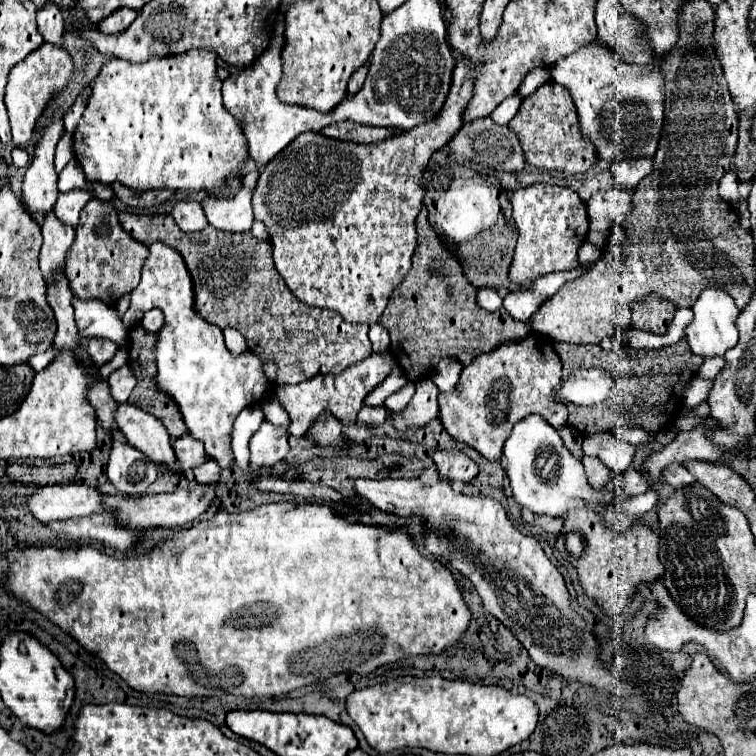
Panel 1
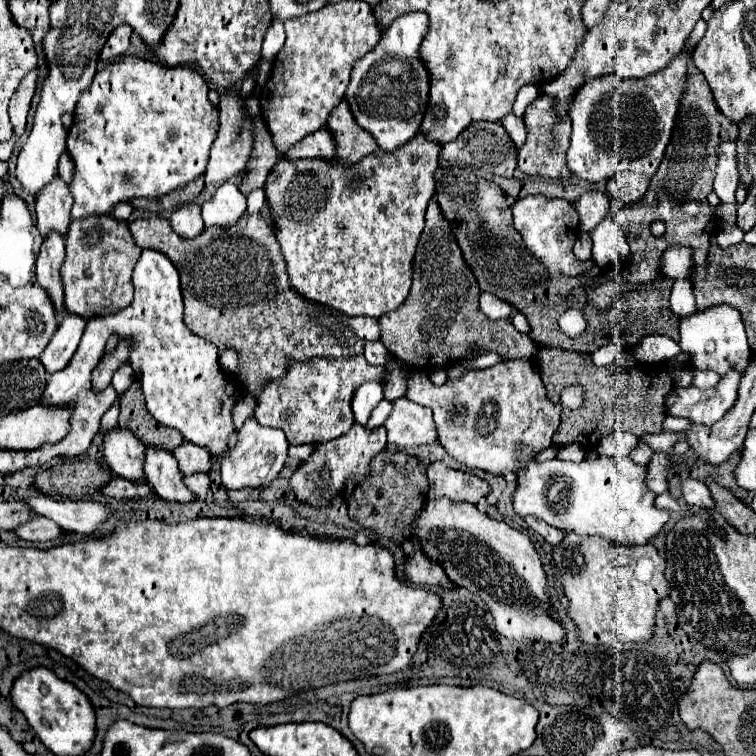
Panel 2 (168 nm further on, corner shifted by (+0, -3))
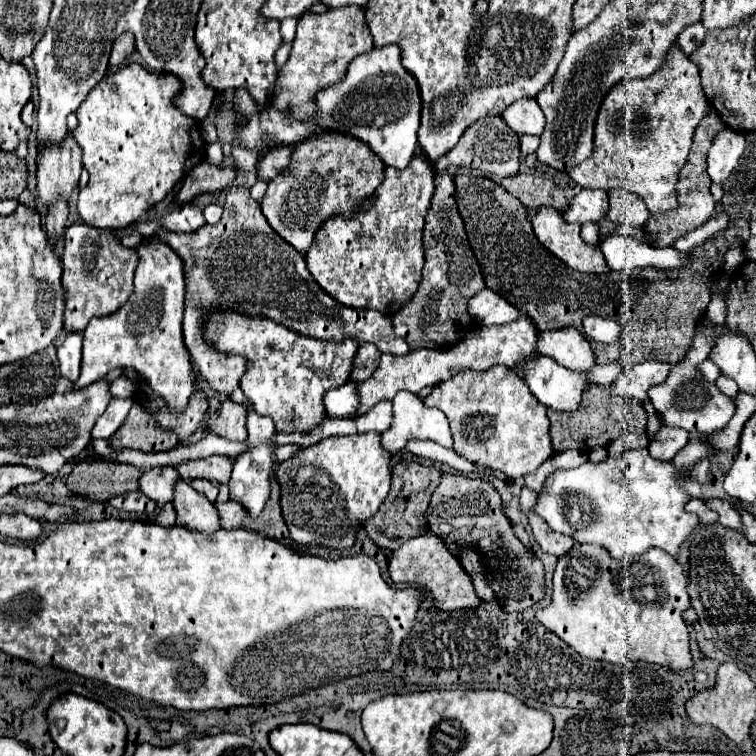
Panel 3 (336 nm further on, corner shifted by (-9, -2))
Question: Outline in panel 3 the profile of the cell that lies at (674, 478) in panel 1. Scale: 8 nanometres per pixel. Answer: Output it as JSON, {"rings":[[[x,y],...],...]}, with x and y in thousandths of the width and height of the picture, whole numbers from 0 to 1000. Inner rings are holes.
{"rings":[[[937,660],[931,665],[934,665],[934,671],[939,671],[942,676],[950,679],[950,692],[952,694],[966,697],[966,700],[981,700],[979,681],[963,663],[958,663],[958,660]]]}

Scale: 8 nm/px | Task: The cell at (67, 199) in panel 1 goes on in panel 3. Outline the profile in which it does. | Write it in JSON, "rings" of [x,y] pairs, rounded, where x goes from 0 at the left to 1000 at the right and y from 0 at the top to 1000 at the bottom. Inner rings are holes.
{"rings":[[[172,83],[159,89],[153,97],[140,99],[103,142],[103,168],[95,179],[108,197],[108,216],[119,229],[119,239],[106,250],[101,276],[114,298],[167,303],[201,271],[214,266],[249,226],[272,210],[272,187],[265,163],[233,142],[238,120],[241,107],[233,99],[196,94],[183,83]]]}

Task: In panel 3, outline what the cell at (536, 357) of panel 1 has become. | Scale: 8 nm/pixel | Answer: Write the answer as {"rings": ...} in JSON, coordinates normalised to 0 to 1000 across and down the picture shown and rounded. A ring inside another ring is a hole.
{"rings":[[[656,483],[646,491],[611,491],[585,504],[561,528],[563,538],[579,538],[595,557],[601,597],[627,615],[664,623],[672,634],[706,626],[733,597],[728,586],[728,557],[722,538],[706,528],[696,504],[672,485]]]}

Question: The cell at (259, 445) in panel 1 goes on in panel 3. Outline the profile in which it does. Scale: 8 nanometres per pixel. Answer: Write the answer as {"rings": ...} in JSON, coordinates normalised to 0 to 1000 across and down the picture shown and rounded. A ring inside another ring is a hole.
{"rings":[[[310,515],[302,522],[302,528],[320,533],[320,536],[328,536],[328,544],[331,544],[328,560],[325,560],[325,565],[328,565],[325,591],[328,594],[312,604],[310,623],[307,623],[307,631],[304,631],[304,660],[317,663],[328,673],[331,684],[339,684],[349,673],[349,668],[357,657],[357,647],[360,647],[357,644],[357,626],[362,623],[362,615],[365,615],[365,599],[362,597],[368,594],[368,589],[362,586],[362,575],[368,575],[368,570],[365,570],[362,557],[357,552],[344,552],[341,546],[336,546],[331,541],[331,533],[328,533],[328,528],[323,528],[320,515]]]}

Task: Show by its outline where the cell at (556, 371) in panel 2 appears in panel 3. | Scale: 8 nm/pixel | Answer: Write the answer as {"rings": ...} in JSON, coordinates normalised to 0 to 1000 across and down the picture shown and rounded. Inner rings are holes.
{"rings":[[[810,509],[802,512],[775,512],[775,522],[770,522],[770,538],[759,544],[759,549],[743,549],[738,544],[725,544],[728,552],[728,578],[730,591],[735,599],[765,594],[772,599],[780,599],[788,591],[802,591],[807,583],[817,581],[820,575],[836,570],[836,573],[854,573],[857,567],[857,544],[849,530],[841,528],[825,528],[817,522],[810,522]]]}

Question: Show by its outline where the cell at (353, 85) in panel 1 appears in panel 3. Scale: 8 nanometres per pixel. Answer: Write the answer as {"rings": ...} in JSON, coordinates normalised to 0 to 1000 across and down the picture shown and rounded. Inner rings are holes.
{"rings":[[[426,173],[392,192],[384,221],[354,242],[344,271],[357,300],[392,332],[402,335],[429,290],[447,282],[455,287],[468,284],[474,269],[489,261],[505,239],[508,216],[484,189],[466,179],[452,179],[452,173]]]}

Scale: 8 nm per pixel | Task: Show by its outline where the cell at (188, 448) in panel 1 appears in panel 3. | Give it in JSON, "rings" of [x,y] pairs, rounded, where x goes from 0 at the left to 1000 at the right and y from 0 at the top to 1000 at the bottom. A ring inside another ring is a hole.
{"rings":[[[280,602],[272,607],[241,610],[233,620],[243,636],[254,636],[259,631],[267,631],[267,634],[278,634],[286,639],[302,639],[304,626],[307,626],[307,612],[296,602]]]}

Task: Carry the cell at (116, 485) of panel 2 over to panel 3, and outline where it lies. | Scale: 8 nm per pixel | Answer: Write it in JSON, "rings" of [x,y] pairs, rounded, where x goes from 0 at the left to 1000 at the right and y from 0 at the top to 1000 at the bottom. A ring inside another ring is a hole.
{"rings":[[[172,649],[159,657],[151,657],[146,660],[146,668],[161,676],[172,676],[172,679],[201,679],[206,673],[206,665],[201,660],[193,660],[188,649]]]}

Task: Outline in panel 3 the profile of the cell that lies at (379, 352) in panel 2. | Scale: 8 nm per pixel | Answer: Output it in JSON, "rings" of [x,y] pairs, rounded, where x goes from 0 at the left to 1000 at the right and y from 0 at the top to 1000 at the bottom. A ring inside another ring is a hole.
{"rings":[[[481,454],[476,456],[474,467],[471,467],[471,475],[468,475],[468,488],[466,488],[466,504],[479,504],[479,501],[487,501],[497,488],[500,488],[500,475],[503,475],[503,464],[500,459],[489,456],[489,454]]]}

